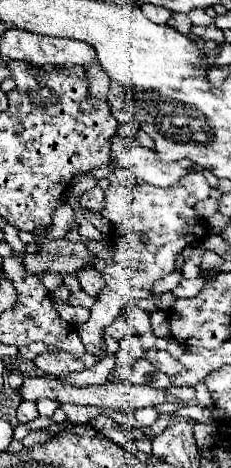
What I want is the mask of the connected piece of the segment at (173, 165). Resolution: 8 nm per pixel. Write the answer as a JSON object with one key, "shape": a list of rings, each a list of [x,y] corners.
{"shape":[[[115,134],[111,140],[111,156],[121,168],[131,170],[139,180],[153,186],[171,186],[185,174],[189,174],[189,160],[161,162],[155,150],[143,148],[135,138],[125,138]]]}

